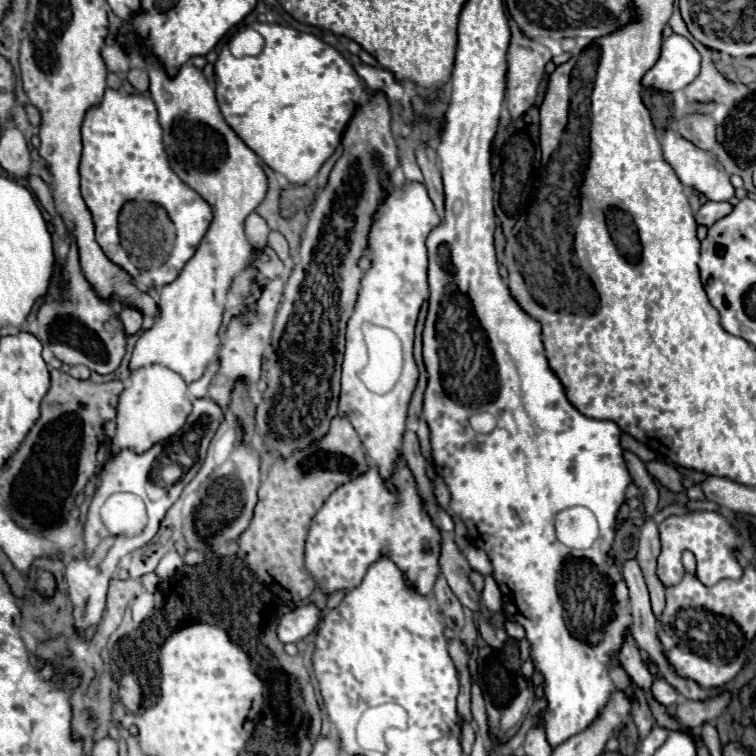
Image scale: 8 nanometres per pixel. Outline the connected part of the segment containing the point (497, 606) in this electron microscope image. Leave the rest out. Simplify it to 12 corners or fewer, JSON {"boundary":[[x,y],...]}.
{"boundary":[[490,575],[482,589],[482,603],[490,613],[500,613],[500,589]]}

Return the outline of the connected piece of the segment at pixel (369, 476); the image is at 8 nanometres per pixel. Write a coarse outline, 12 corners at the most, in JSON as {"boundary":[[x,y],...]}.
{"boundary":[[406,463],[376,467],[312,519],[306,569],[350,591],[382,553],[418,593],[440,573],[440,531]]}

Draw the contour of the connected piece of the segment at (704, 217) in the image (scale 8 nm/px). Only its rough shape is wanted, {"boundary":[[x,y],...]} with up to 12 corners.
{"boundary":[[708,201],[694,215],[698,225],[710,227],[732,211],[732,205]]}

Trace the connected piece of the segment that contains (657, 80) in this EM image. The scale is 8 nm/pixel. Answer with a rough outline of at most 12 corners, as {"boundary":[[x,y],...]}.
{"boundary":[[680,35],[662,41],[644,89],[674,93],[700,73],[700,55]]}

